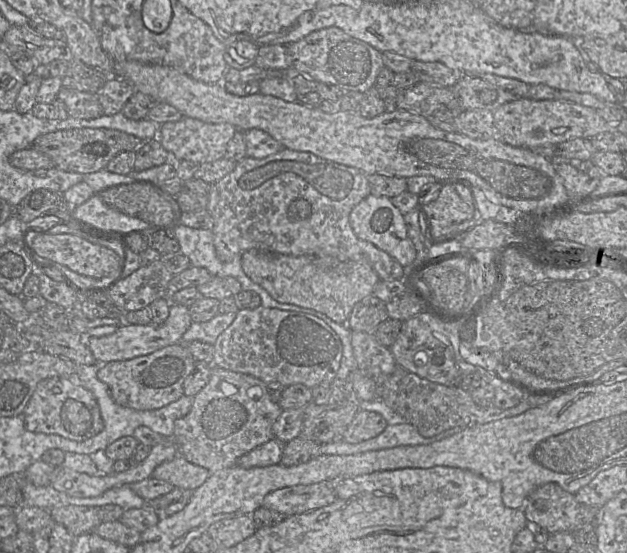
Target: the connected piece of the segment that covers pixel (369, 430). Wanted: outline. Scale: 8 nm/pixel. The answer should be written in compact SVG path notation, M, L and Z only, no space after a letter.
M359 410L343 435L343 440L355 444L381 434L388 426L386 419L377 412Z

